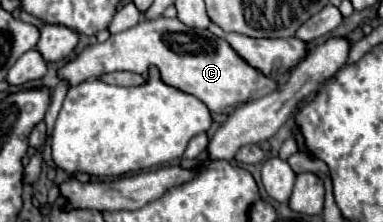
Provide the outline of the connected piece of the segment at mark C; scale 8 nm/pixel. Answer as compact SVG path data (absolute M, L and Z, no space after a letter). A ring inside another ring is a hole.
M164 16L142 20L130 30L112 34L106 42L86 46L76 58L58 68L58 78L70 82L70 86L78 86L84 80L100 78L110 72L136 72L146 76L150 66L158 68L164 84L196 96L212 114L230 114L236 106L276 90L276 80L248 66L226 40L216 38L208 30L192 30L178 18Z

